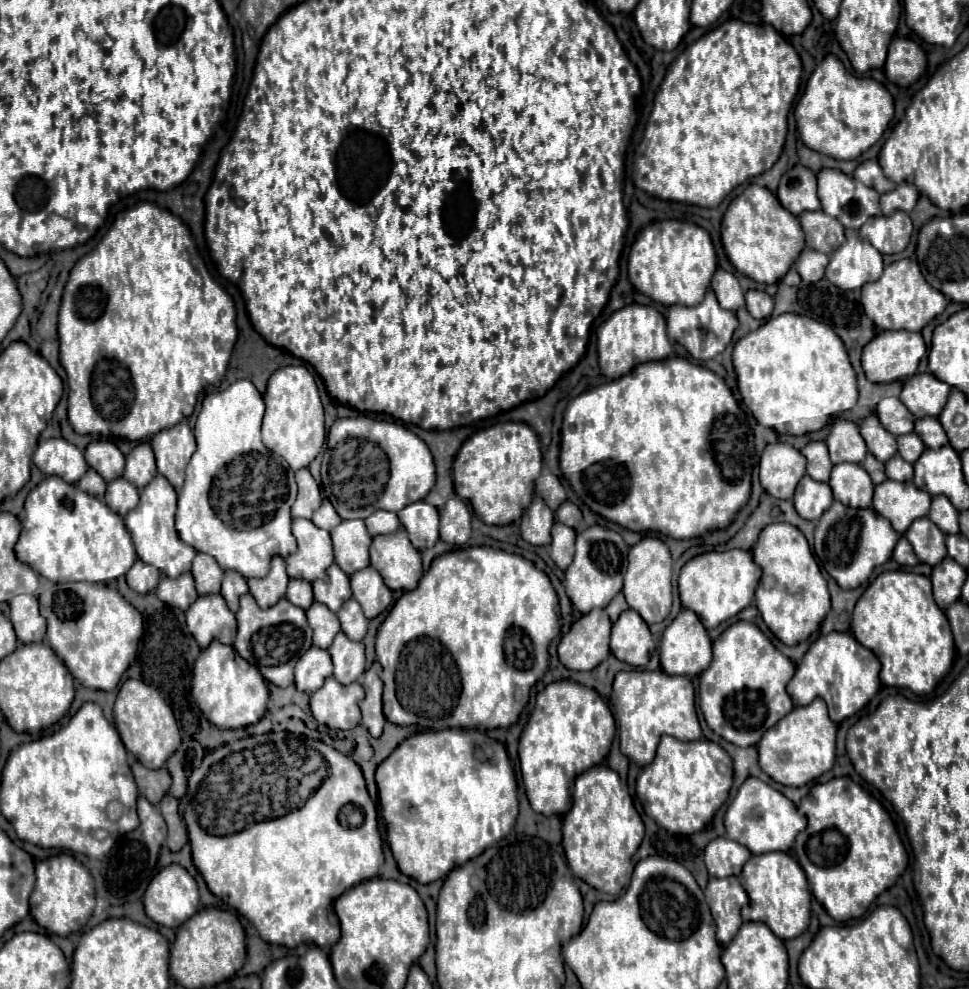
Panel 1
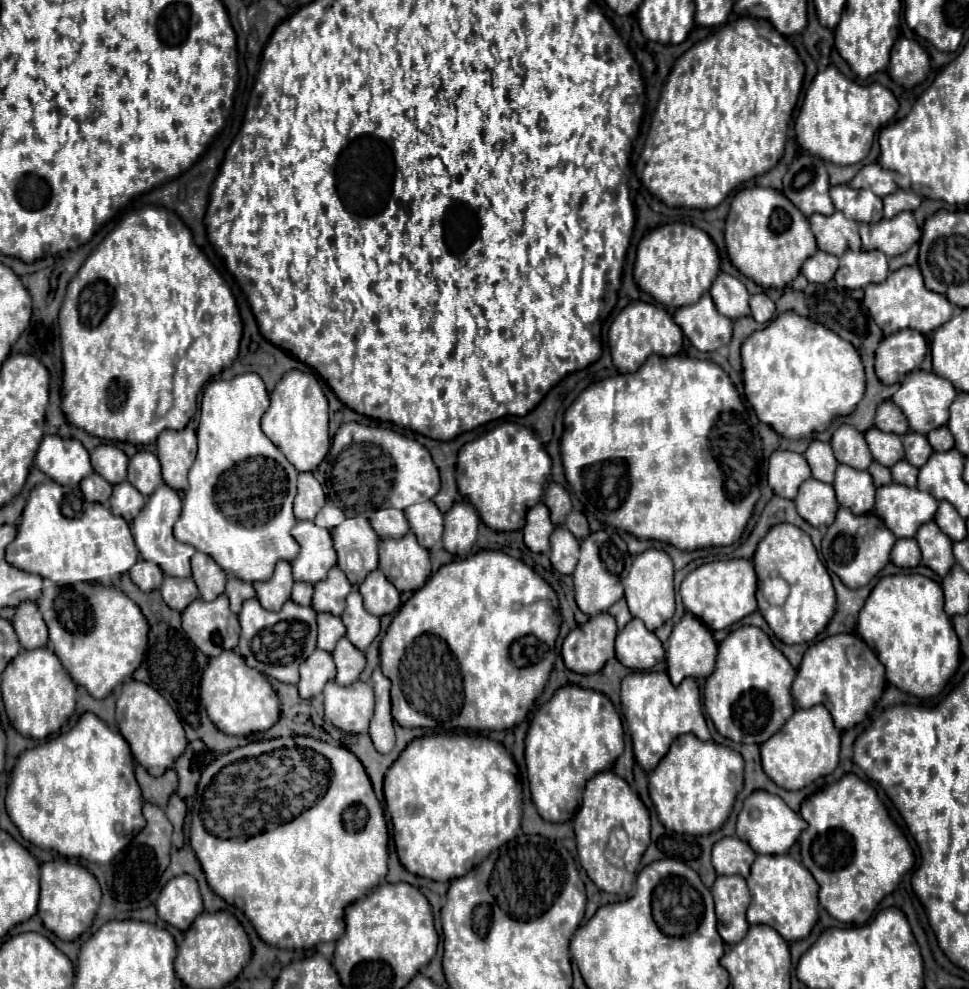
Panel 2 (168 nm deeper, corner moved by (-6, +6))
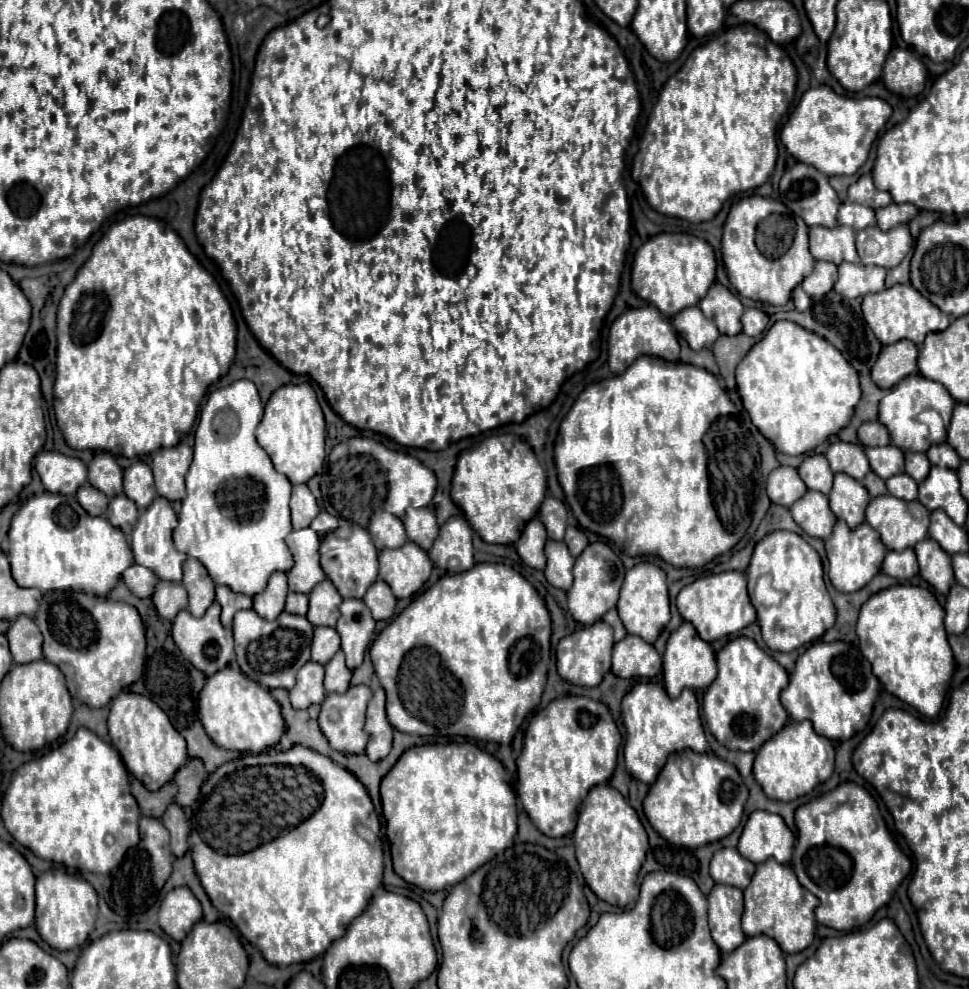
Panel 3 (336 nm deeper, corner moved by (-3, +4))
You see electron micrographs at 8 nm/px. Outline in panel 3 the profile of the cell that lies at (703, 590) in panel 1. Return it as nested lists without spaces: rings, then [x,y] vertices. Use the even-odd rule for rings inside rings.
[[[739,571],[709,575],[683,587],[677,597],[677,609],[685,621],[695,625],[697,633],[707,643],[739,633],[747,625],[755,623],[755,607],[751,605],[749,595],[747,595],[747,579]]]

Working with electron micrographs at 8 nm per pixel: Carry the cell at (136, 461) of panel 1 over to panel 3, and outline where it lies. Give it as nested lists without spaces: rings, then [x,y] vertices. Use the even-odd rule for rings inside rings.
[[[137,461],[129,469],[125,469],[123,489],[125,489],[125,495],[133,499],[139,509],[149,507],[149,503],[155,499],[153,473],[149,471],[149,465],[143,461]]]

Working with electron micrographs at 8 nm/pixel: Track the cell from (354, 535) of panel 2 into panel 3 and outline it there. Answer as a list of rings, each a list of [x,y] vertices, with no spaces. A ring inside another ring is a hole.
[[[345,523],[329,531],[321,541],[319,555],[321,555],[321,569],[325,571],[325,577],[337,587],[343,599],[351,599],[351,597],[363,599],[373,579],[377,579],[377,549],[373,547],[373,541],[367,529],[355,523]]]

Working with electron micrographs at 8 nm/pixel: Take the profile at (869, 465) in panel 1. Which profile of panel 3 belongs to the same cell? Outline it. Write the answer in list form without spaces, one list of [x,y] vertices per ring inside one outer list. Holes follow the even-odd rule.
[[[869,473],[865,475],[865,479],[861,481],[863,487],[869,491],[871,497],[877,497],[877,495],[885,495],[887,493],[887,487],[885,487],[885,481],[879,479],[875,473]]]

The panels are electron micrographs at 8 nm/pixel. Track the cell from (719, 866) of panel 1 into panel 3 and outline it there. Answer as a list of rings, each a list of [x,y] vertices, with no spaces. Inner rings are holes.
[[[719,849],[711,859],[711,877],[715,883],[733,885],[745,889],[753,877],[755,865],[741,857],[737,849]]]

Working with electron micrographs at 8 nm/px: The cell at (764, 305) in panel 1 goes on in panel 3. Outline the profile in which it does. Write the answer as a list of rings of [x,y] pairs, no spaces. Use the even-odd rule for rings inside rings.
[[[747,309],[743,313],[743,317],[741,317],[743,333],[749,335],[749,337],[761,335],[767,329],[767,323],[769,323],[769,317],[763,311],[759,311],[759,309]]]

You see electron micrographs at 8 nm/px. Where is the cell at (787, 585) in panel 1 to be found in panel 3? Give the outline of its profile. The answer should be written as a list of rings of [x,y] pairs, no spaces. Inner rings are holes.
[[[773,531],[765,535],[765,539],[755,545],[745,575],[749,589],[755,589],[752,604],[763,641],[769,649],[783,653],[801,649],[821,639],[823,633],[833,627],[835,607],[825,589],[821,557],[801,535],[791,531]]]

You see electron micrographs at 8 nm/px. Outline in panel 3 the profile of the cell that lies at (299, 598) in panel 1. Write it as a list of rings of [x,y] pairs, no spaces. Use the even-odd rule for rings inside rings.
[[[289,593],[287,595],[287,603],[285,603],[285,611],[293,613],[293,615],[305,615],[307,611],[307,595],[303,593]]]

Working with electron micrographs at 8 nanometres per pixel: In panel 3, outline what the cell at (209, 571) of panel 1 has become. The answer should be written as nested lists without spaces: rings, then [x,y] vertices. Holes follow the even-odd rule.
[[[187,557],[181,583],[189,595],[189,613],[193,617],[201,617],[215,599],[215,583],[207,575],[207,569],[197,559]]]

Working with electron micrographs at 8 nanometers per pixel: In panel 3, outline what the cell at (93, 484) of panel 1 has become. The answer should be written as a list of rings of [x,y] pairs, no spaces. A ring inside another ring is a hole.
[[[85,485],[81,487],[81,491],[77,491],[77,501],[81,503],[81,507],[85,507],[89,515],[105,515],[109,503],[107,495],[101,495],[101,491],[91,485]]]

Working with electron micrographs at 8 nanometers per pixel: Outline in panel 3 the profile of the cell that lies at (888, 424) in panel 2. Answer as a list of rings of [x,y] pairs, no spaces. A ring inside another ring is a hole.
[[[869,421],[859,427],[859,443],[863,447],[883,447],[889,445],[889,433],[879,421]]]

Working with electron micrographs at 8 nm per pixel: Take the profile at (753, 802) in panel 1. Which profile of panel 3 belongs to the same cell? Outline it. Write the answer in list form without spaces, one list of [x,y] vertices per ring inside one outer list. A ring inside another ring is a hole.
[[[753,811],[743,827],[737,851],[741,851],[741,855],[753,863],[763,863],[765,859],[789,863],[793,841],[793,833],[779,815]]]

